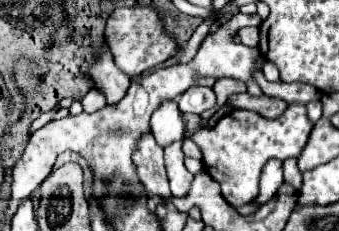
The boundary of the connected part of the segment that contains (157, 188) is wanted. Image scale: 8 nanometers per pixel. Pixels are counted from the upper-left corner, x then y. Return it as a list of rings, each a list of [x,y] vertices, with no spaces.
[[[145,132],[139,136],[131,160],[135,164],[137,178],[145,186],[147,192],[155,196],[171,194],[167,172],[165,172],[165,162],[163,162],[163,148],[157,146],[151,132]]]

